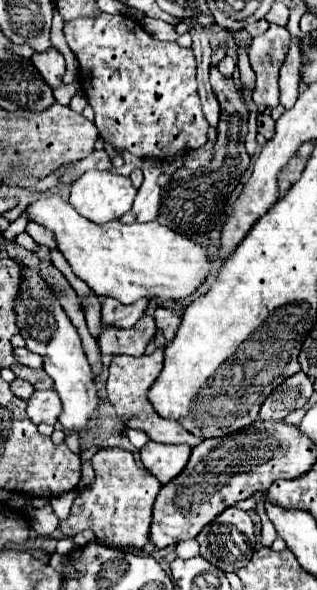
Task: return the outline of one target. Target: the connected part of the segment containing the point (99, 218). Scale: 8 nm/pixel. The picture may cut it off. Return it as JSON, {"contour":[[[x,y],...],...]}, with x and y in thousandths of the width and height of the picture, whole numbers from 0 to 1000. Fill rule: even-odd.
{"contour":[[[278,288],[265,292],[221,322],[221,346],[278,373],[303,380],[328,380],[347,373],[366,373],[416,356],[416,342],[429,336],[429,319],[416,315],[416,305],[404,298],[353,295],[353,292],[315,292],[315,288]]]}

